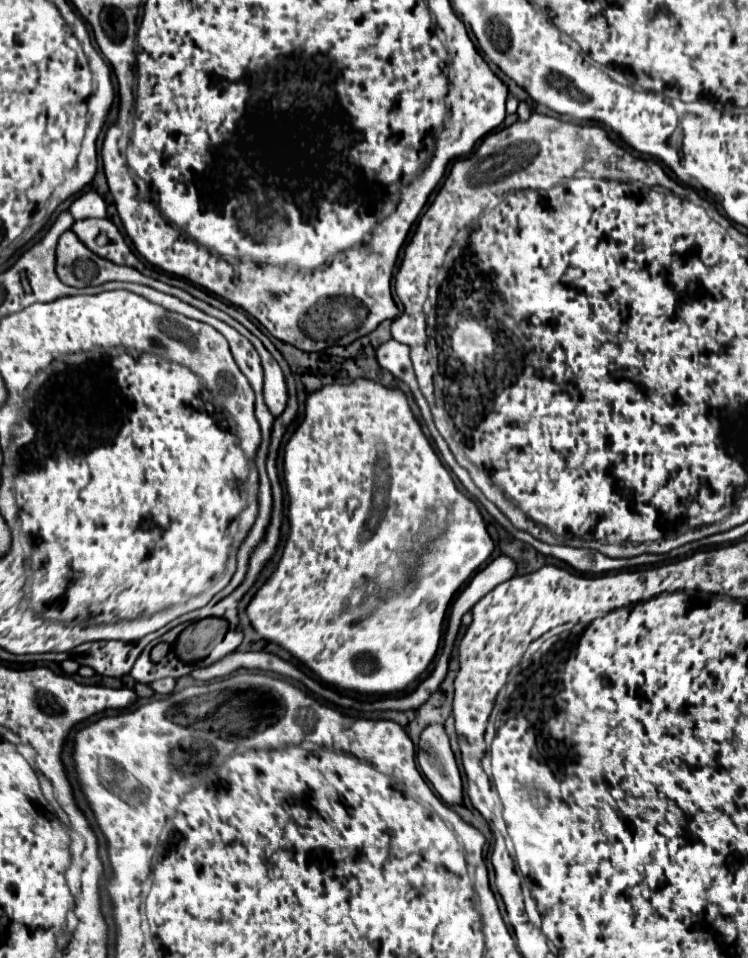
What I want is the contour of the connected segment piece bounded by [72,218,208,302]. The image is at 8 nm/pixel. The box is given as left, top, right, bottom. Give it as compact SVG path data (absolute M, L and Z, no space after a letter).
M98 218L78 220L78 222L74 222L72 232L74 232L92 252L96 252L96 254L100 254L100 256L104 256L104 258L108 258L108 260L112 260L112 262L116 262L116 264L132 266L132 268L140 270L142 274L152 276L152 278L158 278L158 280L162 280L162 282L166 282L166 284L178 286L178 288L182 288L182 290L190 292L192 296L196 296L196 298L200 298L200 300L206 302L206 298L208 298L208 292L206 292L206 290L202 290L202 288L198 288L198 286L192 286L192 284L188 284L186 280L178 278L178 276L172 276L172 274L168 276L168 274L164 274L164 272L160 272L160 270L152 270L152 268L148 268L144 262L140 262L140 260L134 256L134 252L128 248L128 244L124 242L124 236L120 234L120 230L118 230L108 218L104 218L104 220L98 220Z

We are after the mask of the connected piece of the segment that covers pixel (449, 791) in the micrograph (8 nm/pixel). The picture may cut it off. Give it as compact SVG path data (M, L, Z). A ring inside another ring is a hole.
M428 724L418 742L418 764L446 804L462 802L460 770L444 724Z

